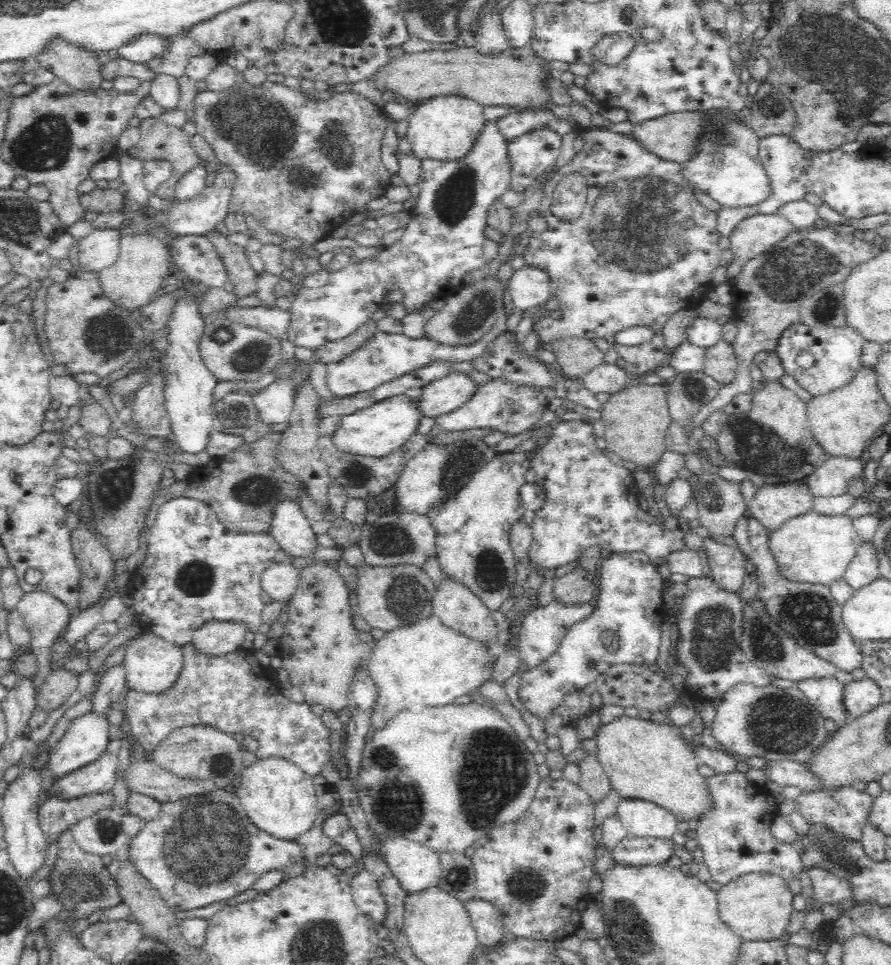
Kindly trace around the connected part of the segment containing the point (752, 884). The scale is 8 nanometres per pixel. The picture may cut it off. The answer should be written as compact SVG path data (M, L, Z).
M751 872L722 885L716 892L716 914L724 927L742 941L776 940L786 934L793 913L792 896L777 876Z

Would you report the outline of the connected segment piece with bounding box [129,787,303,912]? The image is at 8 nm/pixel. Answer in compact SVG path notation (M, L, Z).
M216 787L172 802L160 803L157 816L146 821L146 826L140 828L139 834L132 840L129 856L137 862L142 876L148 879L172 911L186 912L234 898L250 889L262 872L284 869L303 854L294 841L282 840L258 829L246 815L237 794Z

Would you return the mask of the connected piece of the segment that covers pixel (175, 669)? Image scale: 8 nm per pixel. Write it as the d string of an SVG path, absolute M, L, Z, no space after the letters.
M144 629L141 636L132 638L126 646L122 662L118 666L124 669L127 688L142 692L163 692L176 681L182 662L183 652L176 643Z

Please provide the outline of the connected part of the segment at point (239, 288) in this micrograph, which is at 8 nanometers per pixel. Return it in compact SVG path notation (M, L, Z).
M216 227L202 236L212 244L213 251L219 257L238 296L252 295L257 288L256 273L249 264L244 246L232 244L227 236L216 230Z

